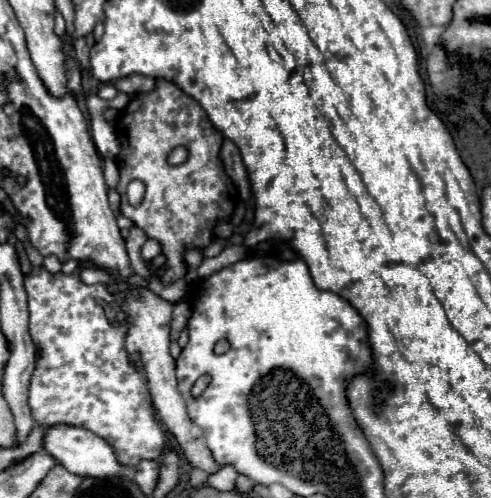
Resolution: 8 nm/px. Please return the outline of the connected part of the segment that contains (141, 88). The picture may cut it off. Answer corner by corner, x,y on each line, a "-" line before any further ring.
134,74
134,76
126,76
126,78
122,78
122,80
116,80
114,86
116,86
120,92
136,94
136,92
150,92
150,90
152,90
152,84
156,84
152,78

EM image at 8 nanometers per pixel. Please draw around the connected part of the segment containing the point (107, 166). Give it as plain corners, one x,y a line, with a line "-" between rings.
104,158
104,178
106,178
108,188
116,188
116,184
118,184
118,166
110,158

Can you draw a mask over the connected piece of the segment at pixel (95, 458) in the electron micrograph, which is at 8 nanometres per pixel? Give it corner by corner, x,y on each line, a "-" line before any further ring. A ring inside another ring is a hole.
52,426
46,428
44,434
44,450
48,454
52,454
68,472
78,474
78,476
88,476
88,478
116,478
122,476
122,464
116,460
116,454
112,450
112,446
96,436
94,432
86,430
86,428
76,428
76,426

